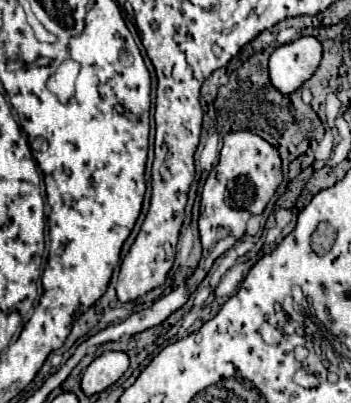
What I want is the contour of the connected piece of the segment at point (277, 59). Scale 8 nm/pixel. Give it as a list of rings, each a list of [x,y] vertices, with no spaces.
[[[300,37],[278,47],[270,55],[270,79],[278,91],[290,95],[312,77],[322,59],[322,45],[316,37]]]

